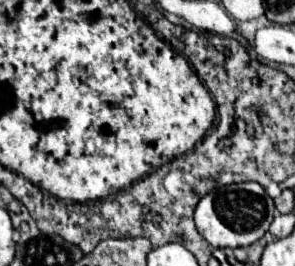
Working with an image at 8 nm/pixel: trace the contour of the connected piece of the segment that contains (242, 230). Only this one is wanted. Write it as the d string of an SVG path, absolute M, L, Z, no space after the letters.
M244 182L244 184L232 184L222 190L212 190L206 196L200 198L194 222L198 232L214 246L214 248L246 248L258 238L262 238L274 218L274 202L264 192L264 188L258 182Z

